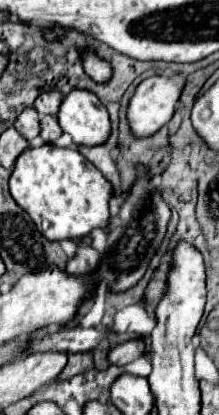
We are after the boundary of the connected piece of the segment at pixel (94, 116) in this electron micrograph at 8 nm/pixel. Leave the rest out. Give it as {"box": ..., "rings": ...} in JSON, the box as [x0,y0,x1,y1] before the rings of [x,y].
{"box":[58,90,110,146],"rings":[[[72,90],[62,106],[60,106],[60,112],[58,112],[58,120],[60,120],[60,126],[66,134],[72,136],[72,142],[76,146],[100,146],[102,142],[106,142],[106,138],[110,136],[110,116],[108,116],[108,110],[102,106],[102,102],[88,90]]]}

